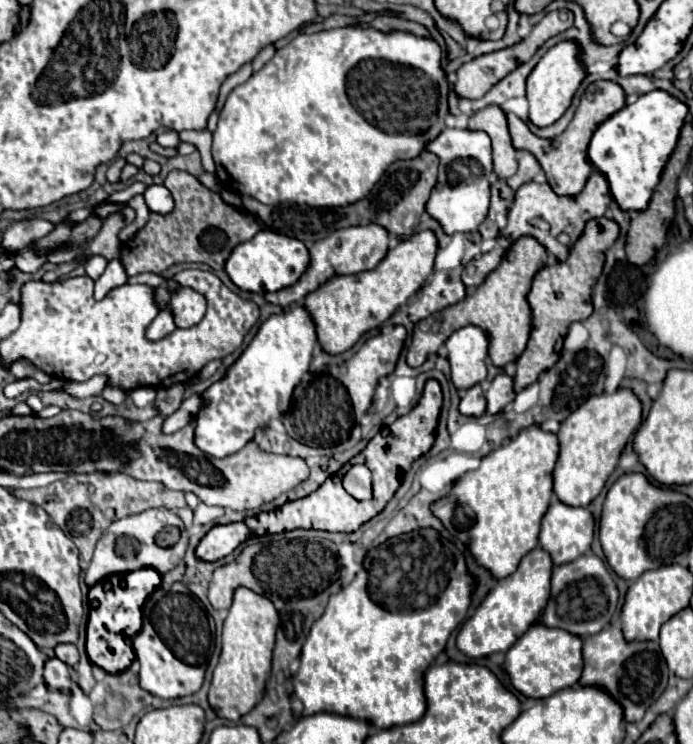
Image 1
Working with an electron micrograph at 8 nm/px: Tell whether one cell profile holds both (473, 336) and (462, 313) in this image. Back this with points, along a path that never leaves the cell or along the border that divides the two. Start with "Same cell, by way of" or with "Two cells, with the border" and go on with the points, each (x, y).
Two cells, with the border (446, 342), (454, 331), (458, 331), (462, 327), (467, 327), (468, 325), (480, 327), (488, 336), (488, 360)

